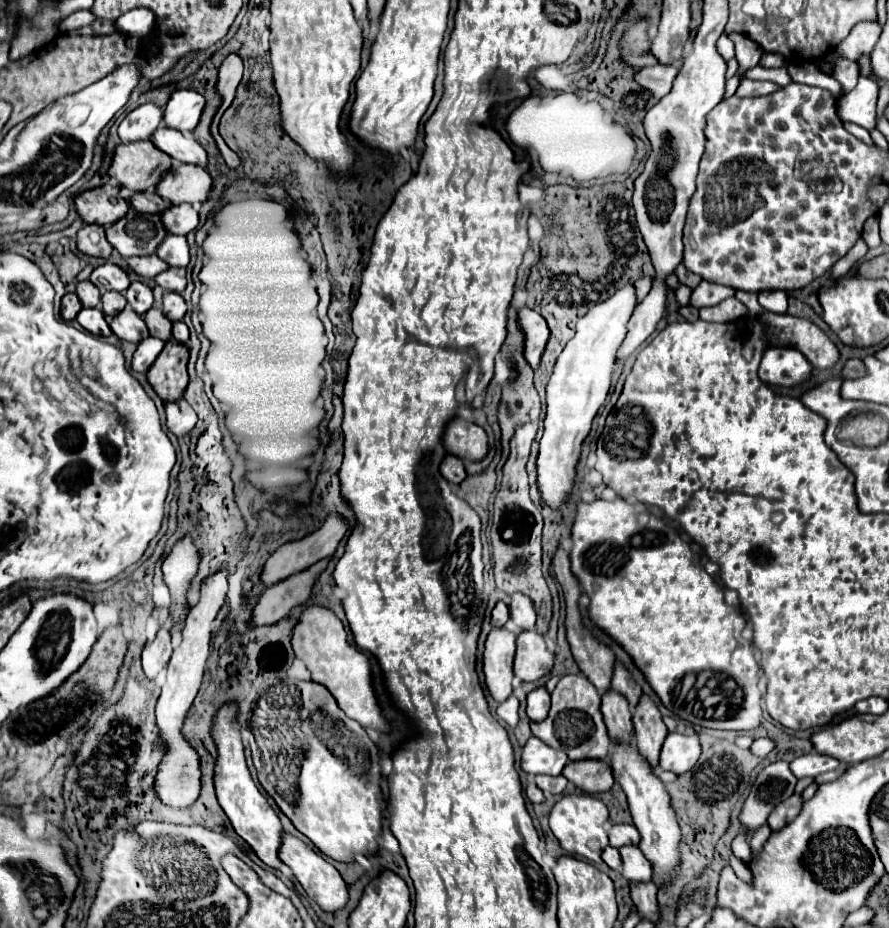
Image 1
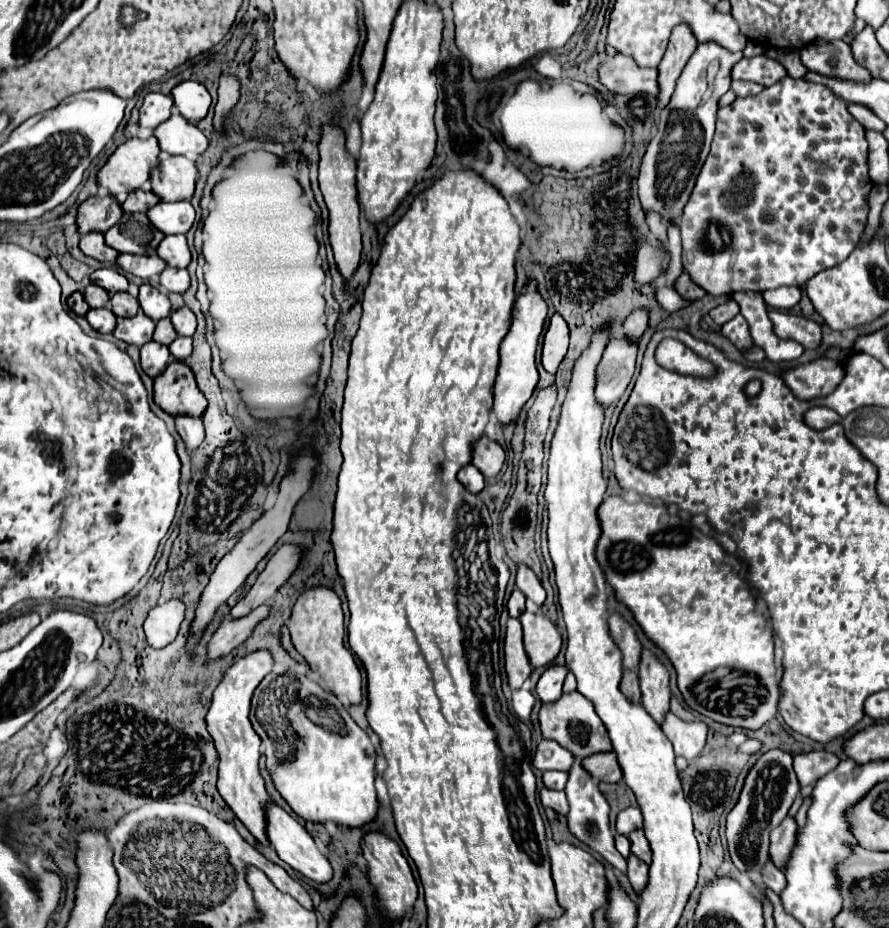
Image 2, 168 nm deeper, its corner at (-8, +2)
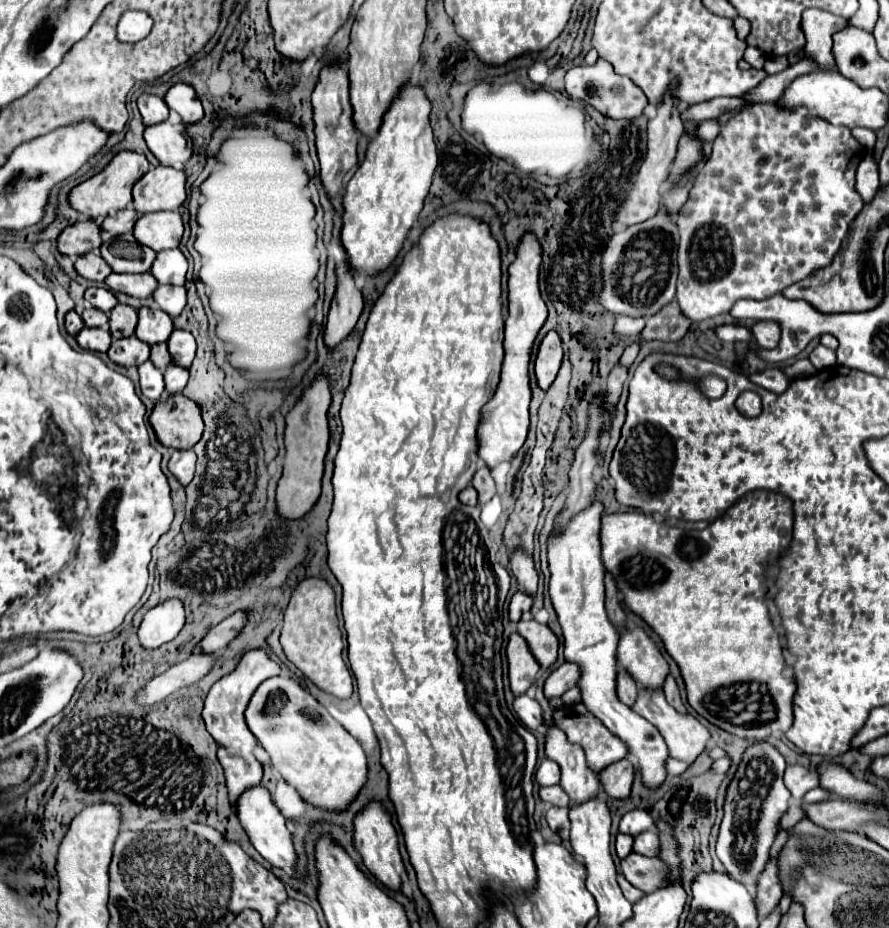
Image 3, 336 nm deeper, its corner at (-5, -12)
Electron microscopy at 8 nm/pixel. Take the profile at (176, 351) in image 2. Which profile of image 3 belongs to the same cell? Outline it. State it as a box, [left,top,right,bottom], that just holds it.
[164,364,188,396]

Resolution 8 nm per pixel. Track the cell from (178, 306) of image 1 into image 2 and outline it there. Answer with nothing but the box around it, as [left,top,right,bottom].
[171,306,197,336]

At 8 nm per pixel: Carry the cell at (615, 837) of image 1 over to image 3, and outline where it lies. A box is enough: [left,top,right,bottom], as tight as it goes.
[620,808,654,836]

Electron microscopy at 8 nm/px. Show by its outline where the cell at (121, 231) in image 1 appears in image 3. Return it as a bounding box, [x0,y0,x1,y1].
[102,234,156,274]

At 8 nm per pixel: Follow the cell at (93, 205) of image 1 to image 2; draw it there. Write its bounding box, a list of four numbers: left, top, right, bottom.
[77,194,123,232]

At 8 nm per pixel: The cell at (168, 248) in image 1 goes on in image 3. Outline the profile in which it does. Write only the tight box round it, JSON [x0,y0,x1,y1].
[150,248,188,286]

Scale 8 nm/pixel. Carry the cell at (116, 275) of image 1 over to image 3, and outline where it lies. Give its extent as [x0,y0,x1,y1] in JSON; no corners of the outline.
[84,286,118,312]

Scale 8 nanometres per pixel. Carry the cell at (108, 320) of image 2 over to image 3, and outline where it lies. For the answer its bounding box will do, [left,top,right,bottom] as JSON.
[76,328,110,352]

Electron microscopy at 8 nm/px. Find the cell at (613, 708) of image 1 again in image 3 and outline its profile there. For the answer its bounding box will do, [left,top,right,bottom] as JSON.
[616,670,638,706]

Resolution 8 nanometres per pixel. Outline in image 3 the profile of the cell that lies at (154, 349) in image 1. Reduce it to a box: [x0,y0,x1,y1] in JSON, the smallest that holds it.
[138,360,164,402]

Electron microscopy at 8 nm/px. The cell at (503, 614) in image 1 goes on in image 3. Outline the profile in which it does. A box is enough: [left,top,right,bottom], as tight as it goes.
[510,590,534,622]

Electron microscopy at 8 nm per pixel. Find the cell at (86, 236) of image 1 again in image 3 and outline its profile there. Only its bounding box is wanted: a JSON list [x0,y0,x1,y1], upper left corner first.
[74,252,112,282]

